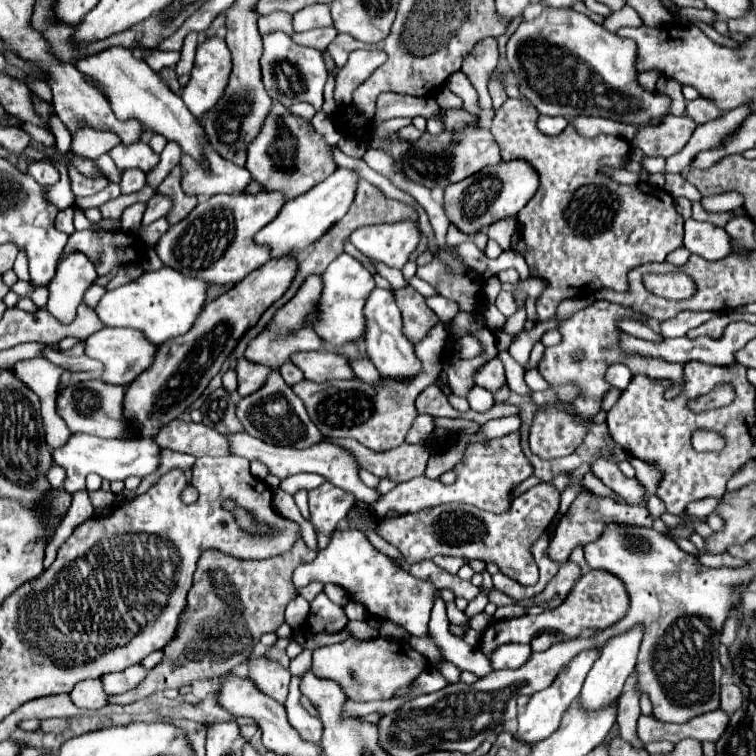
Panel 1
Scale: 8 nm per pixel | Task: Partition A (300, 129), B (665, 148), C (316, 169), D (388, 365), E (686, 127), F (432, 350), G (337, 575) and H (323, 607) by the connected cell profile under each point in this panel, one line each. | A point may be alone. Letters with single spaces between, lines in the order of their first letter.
A C
B E
D
F
G
H

